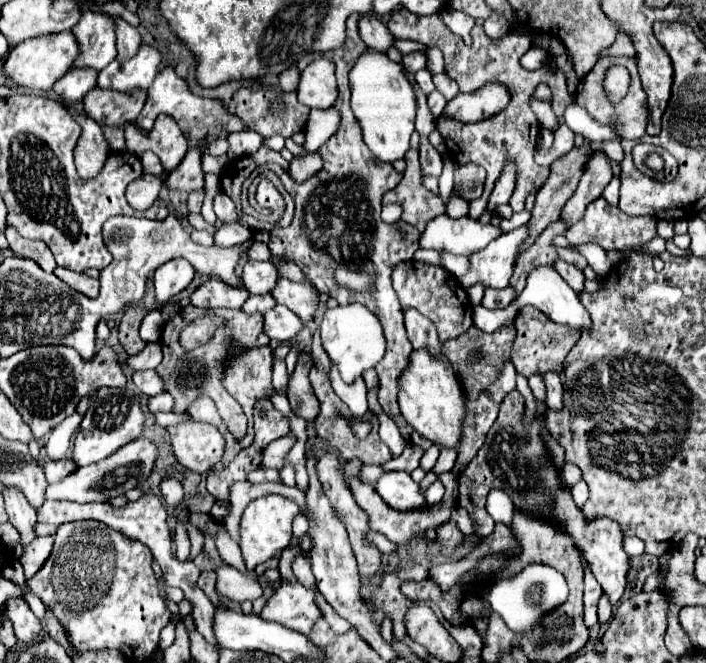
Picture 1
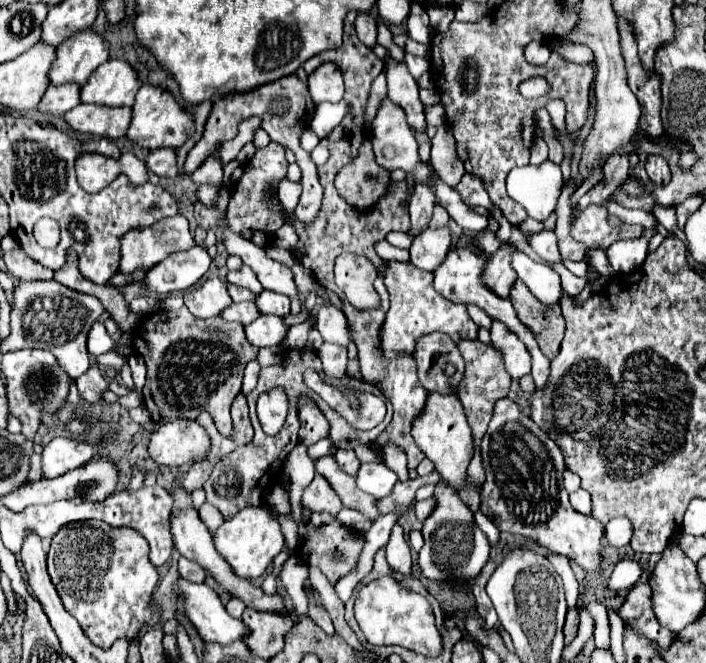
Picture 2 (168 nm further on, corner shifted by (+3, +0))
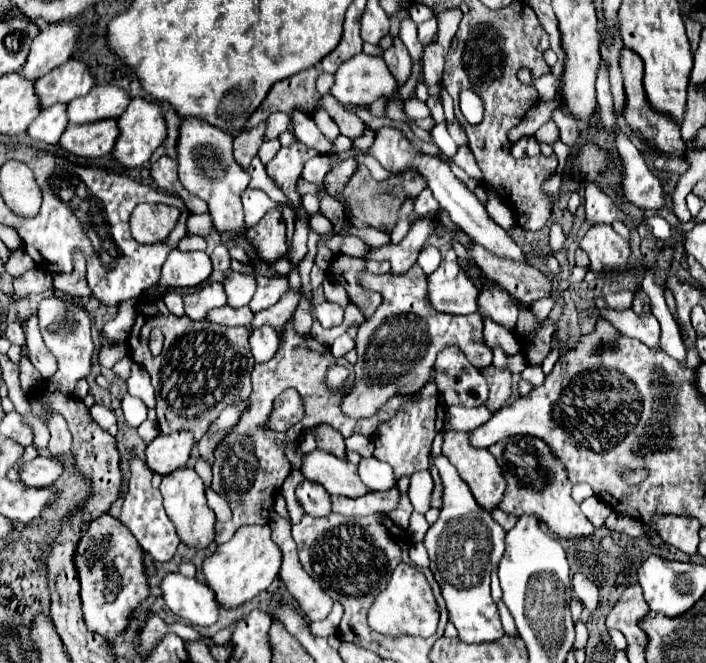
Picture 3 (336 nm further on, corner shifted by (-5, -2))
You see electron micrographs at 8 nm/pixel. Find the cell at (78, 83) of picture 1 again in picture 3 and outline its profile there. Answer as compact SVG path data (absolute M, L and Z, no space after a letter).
M54 104L54 108L46 108L46 112L38 114L38 118L30 124L28 134L38 142L56 144L66 126L66 104Z

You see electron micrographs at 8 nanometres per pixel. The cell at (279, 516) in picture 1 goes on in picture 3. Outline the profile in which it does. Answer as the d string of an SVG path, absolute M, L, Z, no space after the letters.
M250 524L238 528L228 542L218 544L216 552L204 560L202 570L206 576L206 584L216 594L218 604L222 604L222 608L236 608L252 600L272 584L272 580L280 570L280 562L282 562L282 552L278 552L278 544L274 544L272 540L270 526Z

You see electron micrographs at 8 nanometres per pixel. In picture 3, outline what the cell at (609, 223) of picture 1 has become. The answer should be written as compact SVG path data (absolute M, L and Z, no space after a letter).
M594 224L580 242L580 248L588 252L592 272L604 272L606 268L624 268L630 256L630 242L622 238L610 224Z

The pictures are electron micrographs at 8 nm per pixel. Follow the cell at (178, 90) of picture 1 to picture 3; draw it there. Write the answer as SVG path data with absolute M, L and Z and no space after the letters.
M134 98L130 102L128 110L118 120L118 128L120 128L120 136L112 150L112 156L118 158L126 168L136 168L136 166L142 166L144 162L148 162L148 158L154 154L154 150L158 146L162 146L168 136L166 120L162 116L160 106L156 102L148 102L144 98Z

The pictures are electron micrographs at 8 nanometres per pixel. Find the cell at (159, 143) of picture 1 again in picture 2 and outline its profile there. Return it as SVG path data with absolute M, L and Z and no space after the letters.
M152 150L148 154L146 166L148 166L148 170L152 170L154 174L164 176L164 178L174 178L178 174L174 150Z

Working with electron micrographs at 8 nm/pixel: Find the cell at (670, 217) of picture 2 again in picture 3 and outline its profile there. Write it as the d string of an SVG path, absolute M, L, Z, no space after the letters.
M624 134L614 138L622 158L622 196L640 210L662 210L666 196L660 178L646 166L644 154Z

